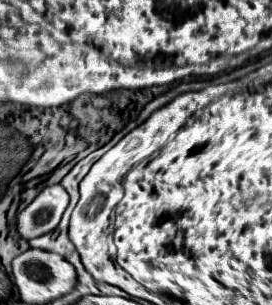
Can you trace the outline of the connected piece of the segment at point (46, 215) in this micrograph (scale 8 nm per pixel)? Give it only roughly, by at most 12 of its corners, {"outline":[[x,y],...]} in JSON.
{"outline":[[47,186],[17,214],[19,236],[31,240],[55,230],[69,194]]}

